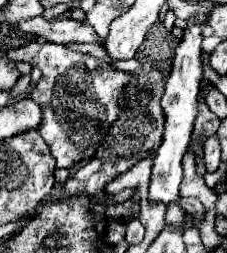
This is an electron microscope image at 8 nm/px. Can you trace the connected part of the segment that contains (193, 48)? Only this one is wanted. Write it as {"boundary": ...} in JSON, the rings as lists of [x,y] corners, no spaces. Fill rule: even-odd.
{"boundary":[[[187,20],[187,28],[183,32],[181,42],[175,48],[175,58],[173,58],[173,72],[167,78],[165,84],[165,94],[161,98],[161,106],[165,112],[165,130],[163,130],[163,142],[157,150],[157,158],[153,164],[153,174],[151,174],[151,184],[149,184],[149,202],[163,202],[169,204],[179,196],[179,184],[183,178],[181,170],[181,160],[187,154],[187,148],[191,144],[191,134],[193,134],[193,122],[197,118],[197,94],[199,94],[199,80],[203,78],[201,70],[201,58],[199,58],[199,48],[201,48],[201,22],[197,20]]]}

